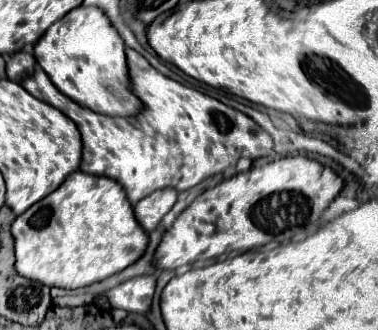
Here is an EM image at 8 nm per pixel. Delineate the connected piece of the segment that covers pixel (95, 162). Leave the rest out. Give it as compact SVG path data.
M127 47L125 53L127 53L127 63L129 63L129 77L131 77L133 93L139 97L139 101L143 105L143 109L135 117L101 115L97 111L91 111L83 105L75 103L73 99L63 95L51 83L51 79L45 75L45 71L39 65L35 67L35 73L21 83L33 97L59 109L77 125L77 129L81 133L81 143L83 143L81 167L79 167L81 171L91 173L91 175L105 175L105 177L119 181L123 185L123 189L127 191L131 205L135 205L139 199L147 197L149 193L153 193L157 189L171 187L177 191L185 191L185 189L201 183L205 177L221 173L229 165L235 165L241 155L245 155L249 159L259 159L259 157L267 157L271 153L273 141L271 141L269 133L265 133L259 125L255 125L255 121L251 121L251 117L247 117L245 113L241 113L233 107L223 105L221 101L217 101L209 95L199 93L197 89L189 89L189 87L161 75L137 51Z

